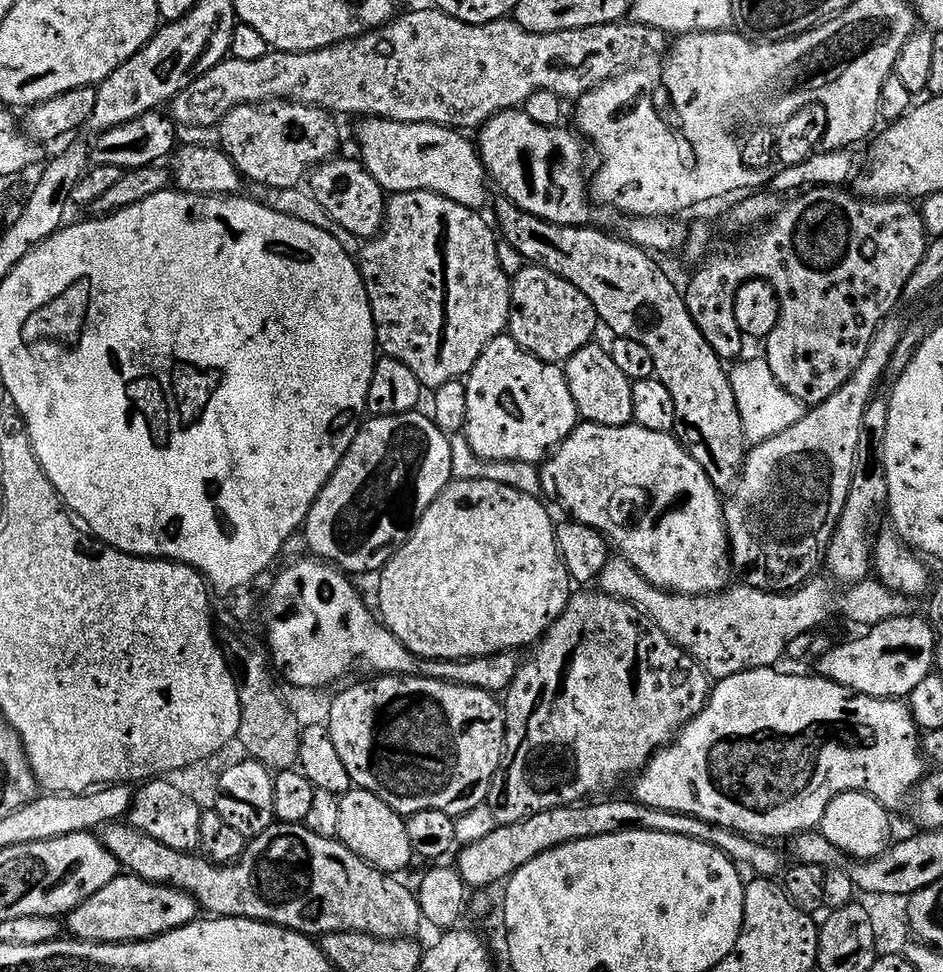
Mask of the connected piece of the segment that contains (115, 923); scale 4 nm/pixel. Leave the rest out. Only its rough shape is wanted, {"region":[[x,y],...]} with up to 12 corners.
{"region":[[121,874],[66,918],[74,940],[144,941],[193,925],[178,886]]}

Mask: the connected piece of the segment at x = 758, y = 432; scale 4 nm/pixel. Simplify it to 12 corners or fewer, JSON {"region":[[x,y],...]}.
{"region":[[769,359],[729,369],[747,439],[767,441],[808,406],[773,376]]}

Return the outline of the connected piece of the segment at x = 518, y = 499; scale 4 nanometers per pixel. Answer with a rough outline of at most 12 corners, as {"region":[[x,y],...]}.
{"region":[[449,482],[379,574],[421,660],[535,645],[570,604],[554,521]]}

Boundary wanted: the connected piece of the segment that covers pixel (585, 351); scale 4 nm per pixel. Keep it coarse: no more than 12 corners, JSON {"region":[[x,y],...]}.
{"region":[[590,343],[563,365],[581,421],[623,428],[632,389]]}

